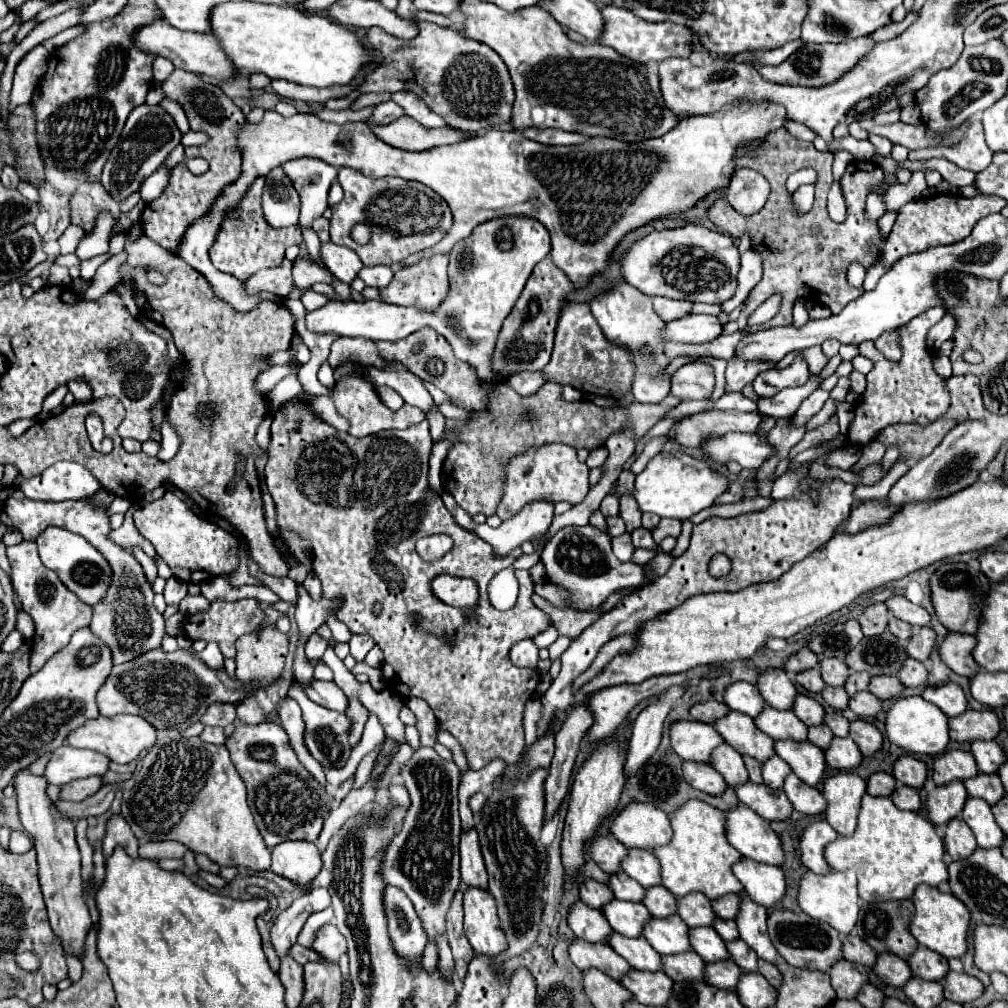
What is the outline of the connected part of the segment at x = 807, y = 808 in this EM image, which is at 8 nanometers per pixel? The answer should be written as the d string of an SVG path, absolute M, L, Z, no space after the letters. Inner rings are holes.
M790 773L784 779L782 791L786 793L792 807L804 815L818 815L826 809L826 799L822 797L822 793L816 787L810 787L804 781L800 781L794 773Z

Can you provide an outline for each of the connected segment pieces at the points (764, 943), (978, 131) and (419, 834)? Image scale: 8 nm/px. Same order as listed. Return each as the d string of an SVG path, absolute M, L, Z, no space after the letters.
M740 891L740 913L734 919L738 925L740 939L746 941L756 951L758 957L770 963L776 963L778 953L766 931L766 917L768 917L768 911L762 905L756 905L748 897L748 893Z
M980 117L970 119L964 137L960 139L960 143L952 147L926 147L918 151L910 151L910 159L932 159L932 157L948 159L956 163L960 169L968 169L974 173L984 171L992 161L992 151L984 143Z
M420 747L400 769L410 793L412 807L406 813L402 831L394 837L384 855L382 877L386 883L402 889L414 903L428 937L444 933L444 921L452 897L460 885L460 817L458 785L460 773L452 761L444 761L432 747Z

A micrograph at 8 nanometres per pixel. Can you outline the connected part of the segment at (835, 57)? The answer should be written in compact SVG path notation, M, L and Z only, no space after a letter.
M858 37L846 43L822 43L822 45L814 45L814 43L806 43L802 49L798 49L796 53L792 53L784 63L780 63L778 67L772 65L762 65L758 67L758 73L772 81L772 83L784 83L784 85L806 85L806 87L820 87L820 85L828 85L834 83L836 79L840 79L848 69L852 69L860 57L864 53L868 53L874 47L874 43L868 37Z

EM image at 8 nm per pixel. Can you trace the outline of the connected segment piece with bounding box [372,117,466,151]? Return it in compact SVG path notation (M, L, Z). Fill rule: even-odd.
M400 117L390 125L372 127L372 131L388 145L404 151L424 151L440 145L452 145L466 139L466 135L458 129L450 129L450 127L428 129L410 117Z

